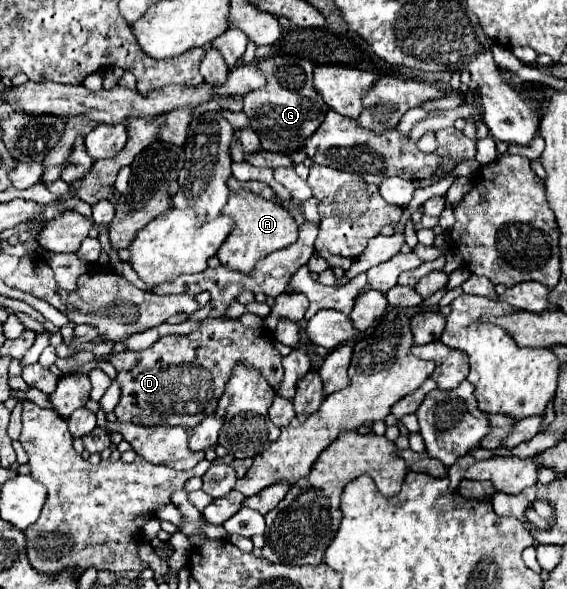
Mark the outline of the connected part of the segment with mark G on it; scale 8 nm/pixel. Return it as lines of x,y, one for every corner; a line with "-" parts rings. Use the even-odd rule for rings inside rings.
276,54
260,60
258,66
264,70
268,84
252,94
244,94
244,114
250,118
250,126
260,136
264,150
282,152
286,156
294,154
324,122
324,114
330,110
314,88
314,64
306,58

